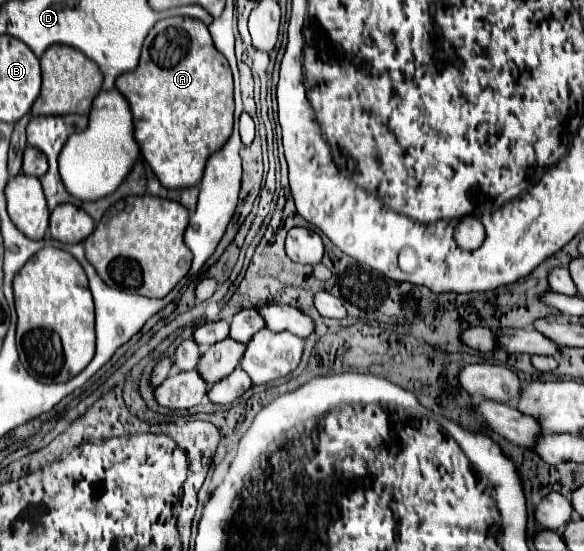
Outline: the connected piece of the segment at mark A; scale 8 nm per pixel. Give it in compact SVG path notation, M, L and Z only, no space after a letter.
M170 17L158 21L144 39L138 67L118 77L116 89L130 103L134 115L134 139L160 183L166 189L194 187L202 179L206 159L228 141L234 115L232 73L224 55L214 47L208 27L192 17Z

